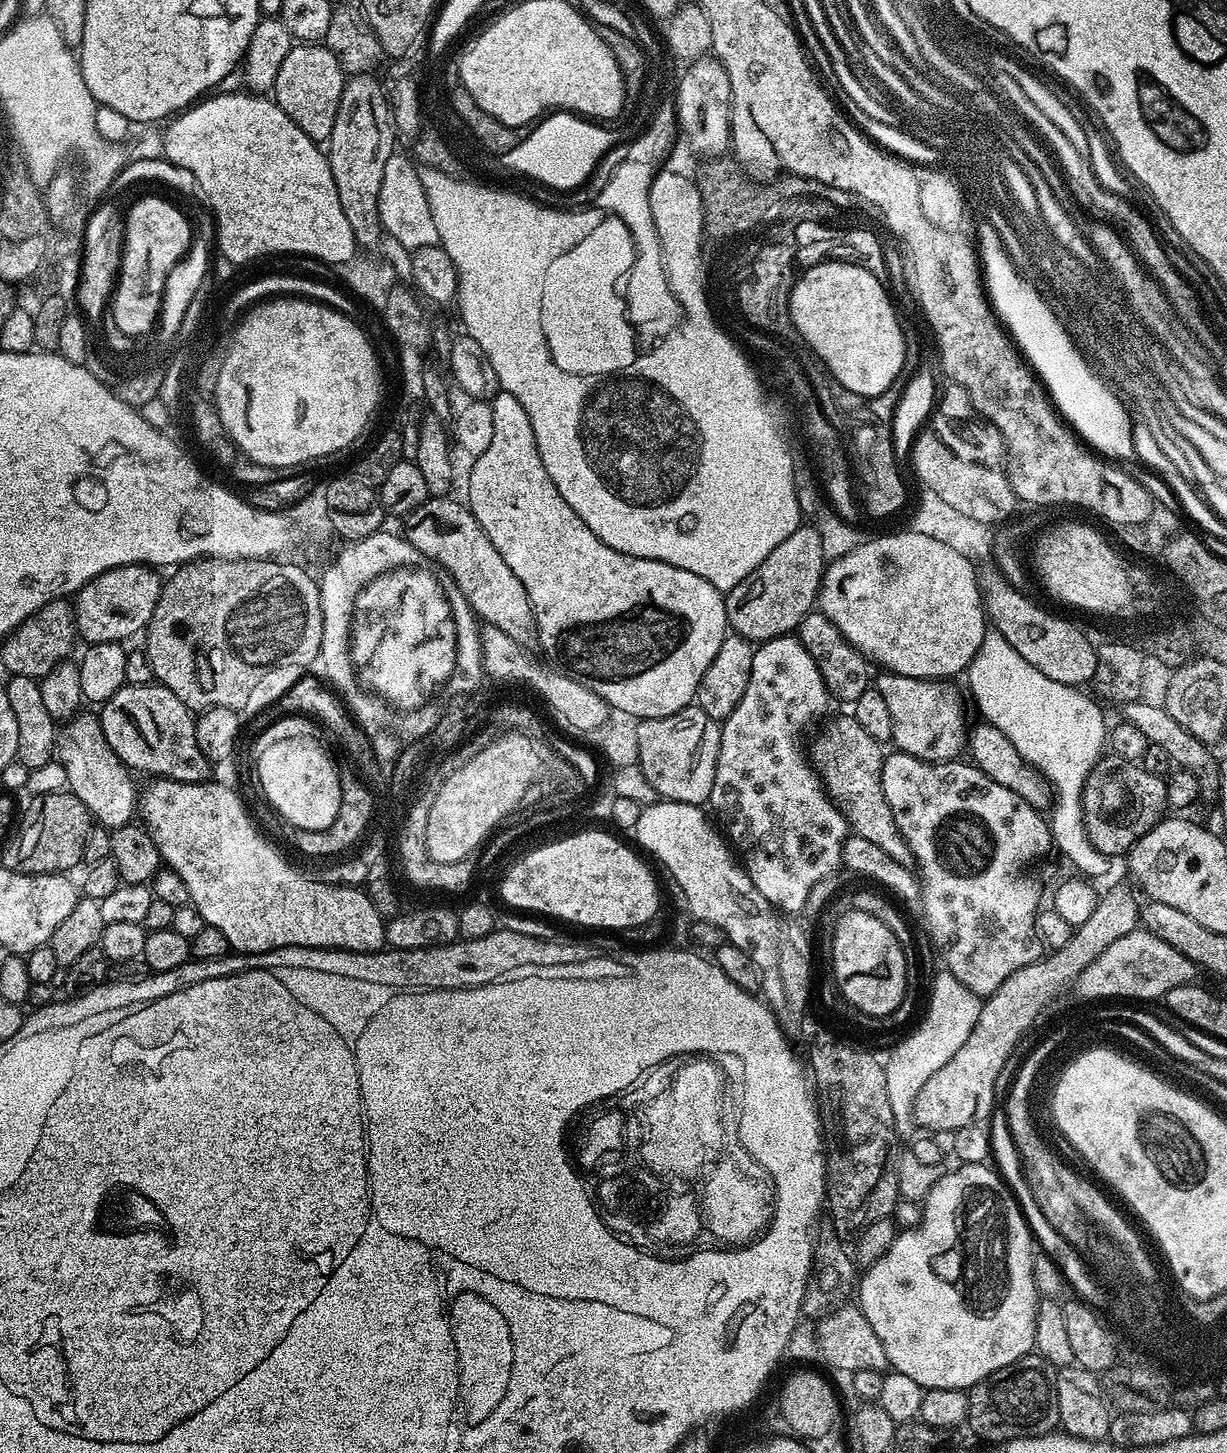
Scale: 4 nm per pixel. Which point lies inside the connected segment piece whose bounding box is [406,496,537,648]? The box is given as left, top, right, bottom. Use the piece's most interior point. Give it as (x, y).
(448, 532)

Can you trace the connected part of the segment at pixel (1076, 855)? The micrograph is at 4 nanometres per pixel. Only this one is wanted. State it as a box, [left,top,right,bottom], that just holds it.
[966,630,1110,878]

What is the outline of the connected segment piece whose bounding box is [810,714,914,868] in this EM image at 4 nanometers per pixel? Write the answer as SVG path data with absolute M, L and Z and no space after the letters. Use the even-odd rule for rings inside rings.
M848 714L834 717L817 734L812 744L812 756L810 752L810 763L816 769L825 792L848 820L849 829L855 835L866 838L866 842L878 846L878 850L890 854L894 862L912 868L912 851L890 814L890 802L886 802L886 794L882 790L880 771L885 755L882 745L858 726L855 715Z

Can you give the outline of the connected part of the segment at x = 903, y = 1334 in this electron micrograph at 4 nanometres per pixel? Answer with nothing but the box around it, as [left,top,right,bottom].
[858,1164,1038,1390]

